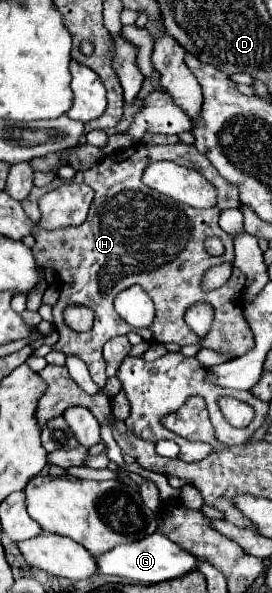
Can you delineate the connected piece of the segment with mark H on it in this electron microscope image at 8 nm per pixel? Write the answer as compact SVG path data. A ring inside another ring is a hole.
M132 145L124 151L106 155L98 165L92 169L76 173L72 181L85 183L96 191L96 197L92 201L90 213L86 223L78 227L66 227L66 229L54 229L46 231L38 227L40 211L38 211L38 199L56 189L66 180L56 177L46 187L34 187L30 195L22 201L22 209L34 221L32 237L36 239L36 245L32 247L32 253L38 261L38 265L54 265L58 279L60 279L60 301L54 305L54 327L60 333L60 341L54 345L56 351L68 351L78 355L84 363L88 363L92 381L102 389L106 383L106 363L102 359L102 345L116 337L126 335L128 331L136 331L142 335L148 343L178 343L178 345L192 345L202 343L202 347L210 347L222 353L230 353L234 357L240 357L254 349L254 335L250 333L250 327L246 325L246 319L242 317L242 289L246 283L246 275L234 267L230 281L218 289L204 293L200 283L204 273L220 263L230 263L234 259L234 243L228 233L224 233L218 225L218 217L224 209L236 209L240 207L238 199L238 187L234 187L228 181L222 181L222 185L216 185L218 189L218 201L212 209L194 209L186 207L182 203L176 203L174 199L146 187L142 183L144 169L156 161L156 155L162 155L162 147L148 147L148 145ZM216 235L222 239L226 253L222 257L210 257L204 251L204 241ZM130 285L142 285L142 289L150 295L156 307L156 317L150 327L136 329L128 325L114 309L114 297L124 291ZM196 303L208 303L214 307L216 315L216 329L210 329L208 335L200 341L196 333L186 325L184 315L186 311ZM68 305L86 305L94 311L94 327L88 333L72 331L64 319L62 311Z

